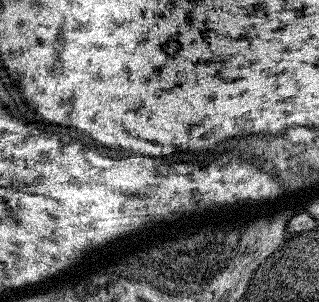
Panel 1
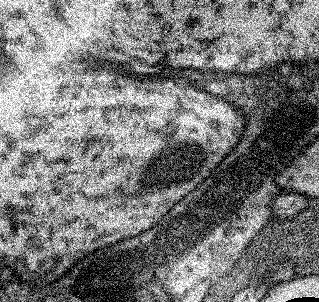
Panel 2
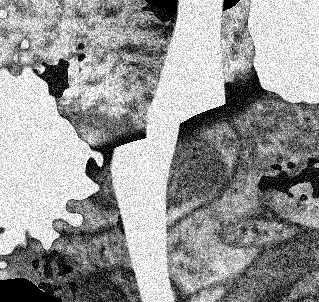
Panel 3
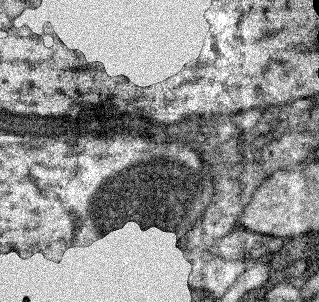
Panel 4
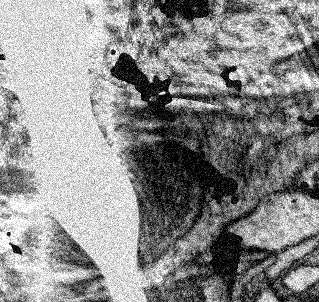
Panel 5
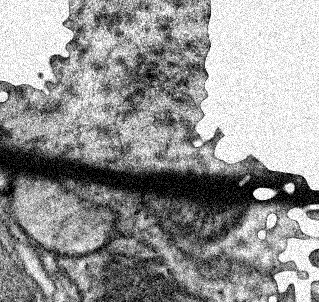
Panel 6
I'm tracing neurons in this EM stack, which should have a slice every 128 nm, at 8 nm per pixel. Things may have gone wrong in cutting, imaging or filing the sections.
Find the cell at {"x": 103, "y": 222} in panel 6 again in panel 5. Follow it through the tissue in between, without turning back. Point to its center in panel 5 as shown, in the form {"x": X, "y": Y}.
{"x": 280, "y": 221}

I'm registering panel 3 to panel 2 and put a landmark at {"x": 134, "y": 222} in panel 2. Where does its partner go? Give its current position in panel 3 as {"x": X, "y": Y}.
{"x": 103, "y": 216}

